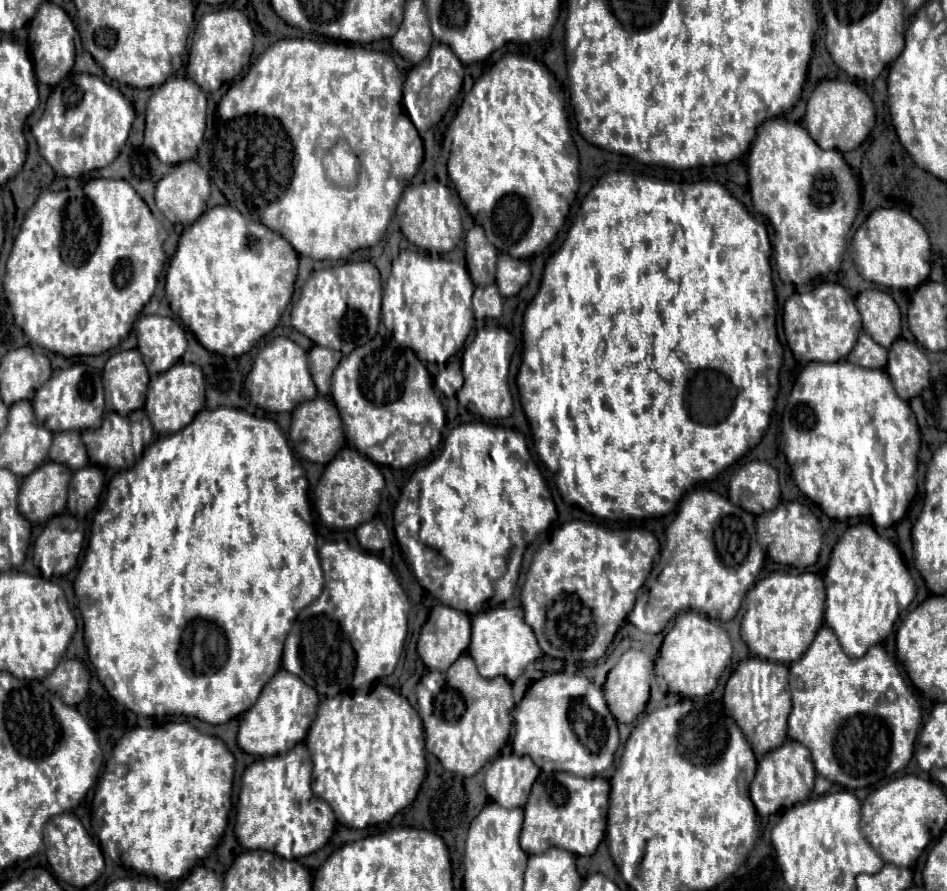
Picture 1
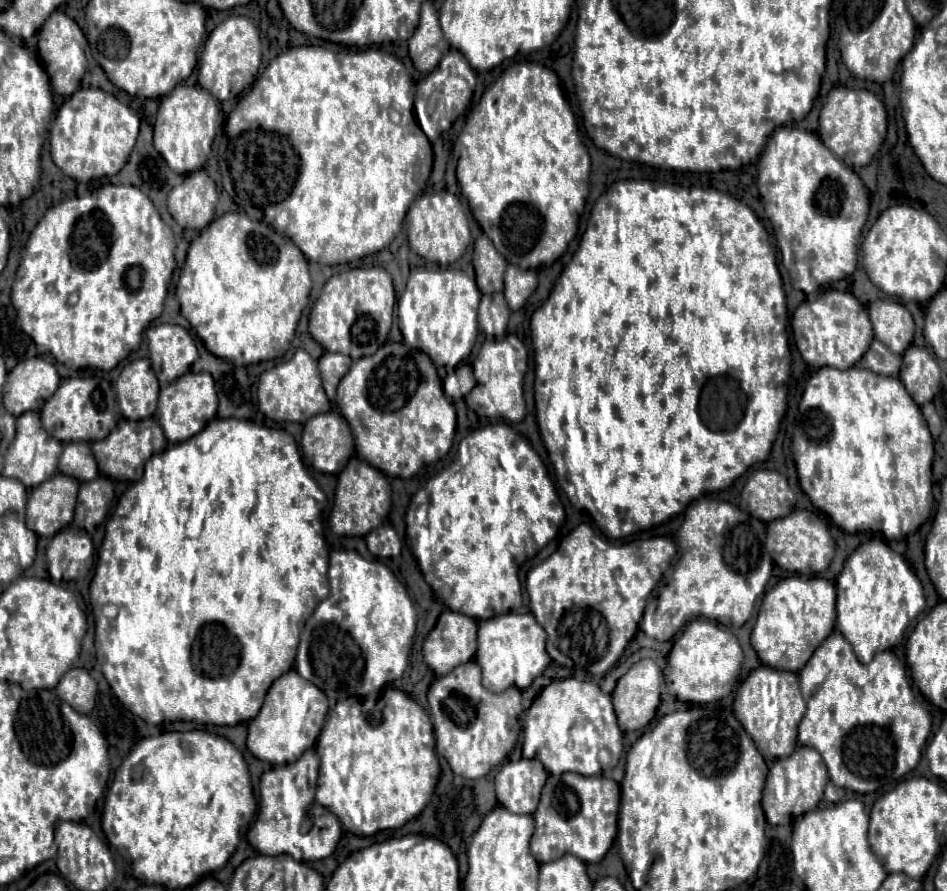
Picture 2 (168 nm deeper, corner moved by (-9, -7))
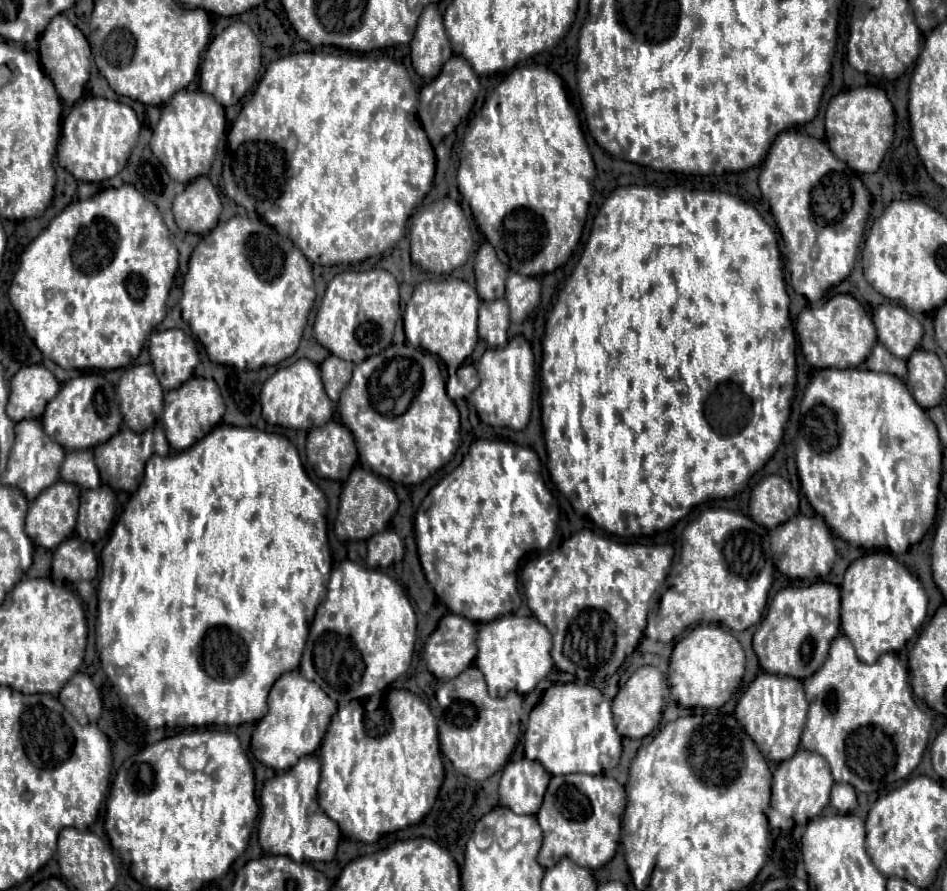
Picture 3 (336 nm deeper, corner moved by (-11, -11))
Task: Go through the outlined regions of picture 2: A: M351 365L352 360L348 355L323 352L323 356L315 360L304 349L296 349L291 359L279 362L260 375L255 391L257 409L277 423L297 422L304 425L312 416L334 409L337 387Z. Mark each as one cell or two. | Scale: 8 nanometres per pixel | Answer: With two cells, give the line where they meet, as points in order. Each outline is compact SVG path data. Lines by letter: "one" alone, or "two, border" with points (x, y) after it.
A: two, border (318, 360), (317, 368), (322, 388), (326, 397), (332, 403)

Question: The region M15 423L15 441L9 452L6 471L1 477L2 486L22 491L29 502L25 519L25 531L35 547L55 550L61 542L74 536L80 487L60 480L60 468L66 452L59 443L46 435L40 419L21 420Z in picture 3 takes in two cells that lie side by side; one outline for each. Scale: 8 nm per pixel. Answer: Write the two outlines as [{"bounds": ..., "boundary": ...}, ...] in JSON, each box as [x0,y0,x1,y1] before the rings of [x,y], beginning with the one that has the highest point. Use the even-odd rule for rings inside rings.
[{"bounds":[1,419,66,502],"boundary":[[[40,419],[21,420],[15,423],[15,441],[9,452],[6,471],[1,477],[2,486],[15,487],[22,491],[28,502],[34,501],[47,487],[60,480],[60,468],[66,452],[59,443],[46,435]]]},{"bounds":[24,480,80,550],"boundary":[[[58,480],[52,487],[45,488],[34,501],[29,503],[24,533],[33,541],[35,547],[55,550],[61,542],[75,535],[80,492],[80,487],[74,483]]]}]

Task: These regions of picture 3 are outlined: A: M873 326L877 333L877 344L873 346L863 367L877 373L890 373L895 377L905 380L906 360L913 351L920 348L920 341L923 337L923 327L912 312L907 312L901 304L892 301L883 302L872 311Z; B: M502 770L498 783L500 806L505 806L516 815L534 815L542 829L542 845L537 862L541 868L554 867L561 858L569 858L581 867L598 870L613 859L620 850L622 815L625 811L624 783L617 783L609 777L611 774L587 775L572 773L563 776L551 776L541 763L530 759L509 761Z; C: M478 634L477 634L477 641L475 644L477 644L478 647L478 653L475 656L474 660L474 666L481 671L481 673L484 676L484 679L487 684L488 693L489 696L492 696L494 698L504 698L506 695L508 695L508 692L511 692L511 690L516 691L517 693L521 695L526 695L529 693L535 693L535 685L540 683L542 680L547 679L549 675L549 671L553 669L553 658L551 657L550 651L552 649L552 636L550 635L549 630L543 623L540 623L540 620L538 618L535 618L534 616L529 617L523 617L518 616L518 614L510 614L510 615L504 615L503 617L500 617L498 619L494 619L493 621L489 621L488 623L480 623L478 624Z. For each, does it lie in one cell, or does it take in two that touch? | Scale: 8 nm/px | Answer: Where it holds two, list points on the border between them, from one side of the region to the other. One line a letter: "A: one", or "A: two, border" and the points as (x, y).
A: two, border (878, 342), (893, 354), (905, 360)
B: two, border (552, 776), (543, 796), (536, 815)
C: one

